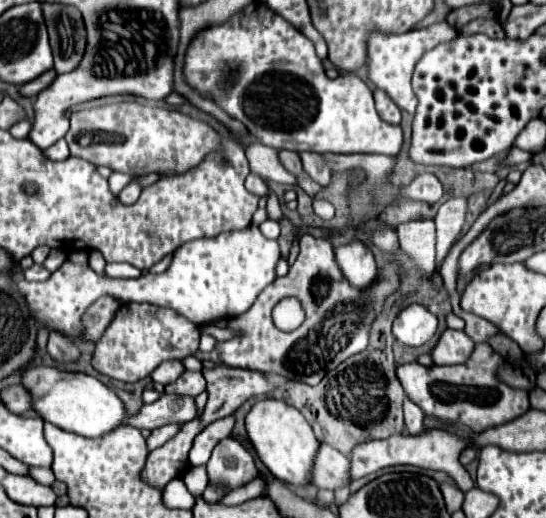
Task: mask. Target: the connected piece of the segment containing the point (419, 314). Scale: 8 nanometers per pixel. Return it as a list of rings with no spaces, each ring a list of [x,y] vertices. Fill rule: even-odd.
[[[411,303],[393,321],[393,335],[407,347],[419,347],[427,343],[437,331],[437,317],[423,305]]]

